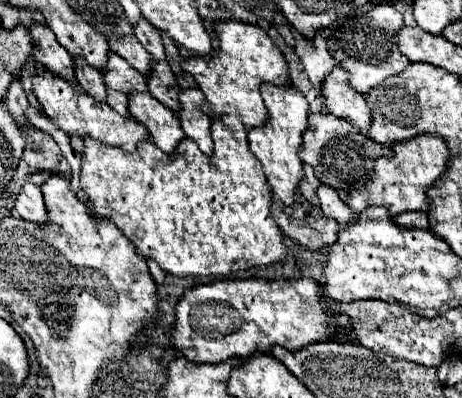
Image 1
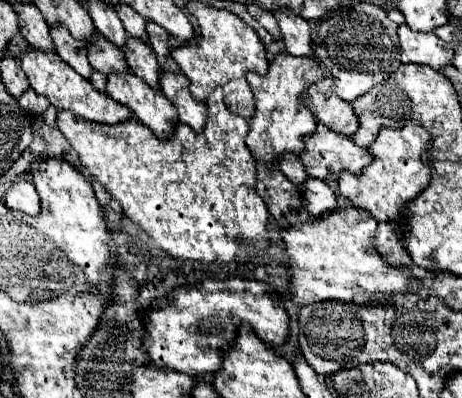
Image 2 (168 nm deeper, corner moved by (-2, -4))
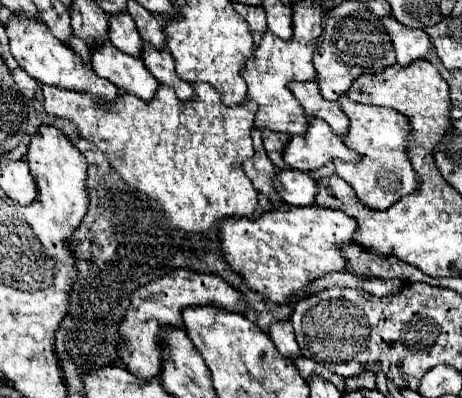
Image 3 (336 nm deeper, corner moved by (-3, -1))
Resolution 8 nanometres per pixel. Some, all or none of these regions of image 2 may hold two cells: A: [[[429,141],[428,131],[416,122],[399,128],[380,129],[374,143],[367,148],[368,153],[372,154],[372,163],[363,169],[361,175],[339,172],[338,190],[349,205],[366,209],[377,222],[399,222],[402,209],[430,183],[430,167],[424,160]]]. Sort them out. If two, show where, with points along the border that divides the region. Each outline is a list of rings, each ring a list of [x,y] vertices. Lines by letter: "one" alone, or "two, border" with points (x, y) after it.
A: one

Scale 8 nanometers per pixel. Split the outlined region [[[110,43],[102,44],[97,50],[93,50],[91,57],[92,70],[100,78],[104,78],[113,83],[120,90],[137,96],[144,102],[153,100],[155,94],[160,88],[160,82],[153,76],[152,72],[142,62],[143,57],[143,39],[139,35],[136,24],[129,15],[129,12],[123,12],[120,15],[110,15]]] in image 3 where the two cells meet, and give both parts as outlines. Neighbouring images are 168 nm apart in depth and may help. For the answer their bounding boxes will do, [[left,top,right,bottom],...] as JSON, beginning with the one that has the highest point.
[[110,12,143,59],[91,43,160,102]]

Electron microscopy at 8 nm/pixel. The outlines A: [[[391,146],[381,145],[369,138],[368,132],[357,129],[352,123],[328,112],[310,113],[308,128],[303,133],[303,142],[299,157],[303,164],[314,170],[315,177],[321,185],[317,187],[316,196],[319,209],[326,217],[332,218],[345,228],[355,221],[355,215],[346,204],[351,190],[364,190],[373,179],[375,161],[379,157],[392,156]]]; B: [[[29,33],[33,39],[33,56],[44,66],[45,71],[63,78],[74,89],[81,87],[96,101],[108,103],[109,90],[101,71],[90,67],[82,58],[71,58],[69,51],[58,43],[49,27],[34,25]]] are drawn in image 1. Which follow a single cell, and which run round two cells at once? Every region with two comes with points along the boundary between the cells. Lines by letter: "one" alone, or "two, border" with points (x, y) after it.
A: two, border (321, 184), (331, 186), (345, 200)
B: two, border (73, 58), (73, 69), (78, 86)

